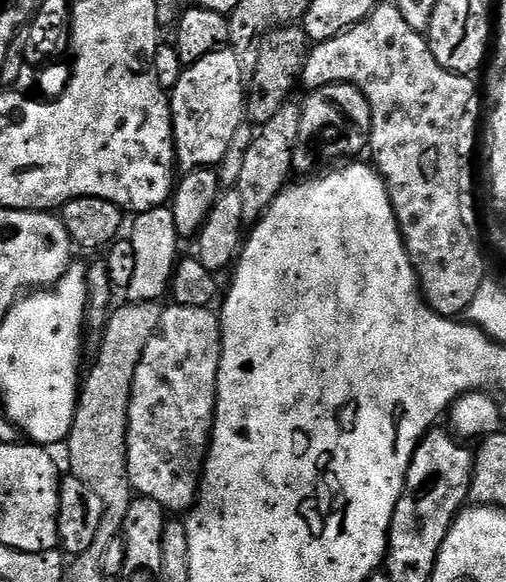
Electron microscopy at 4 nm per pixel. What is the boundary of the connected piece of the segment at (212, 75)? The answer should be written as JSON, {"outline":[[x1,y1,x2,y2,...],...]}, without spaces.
{"outline":[[229,47,200,58,200,62,183,67,180,82,169,89,170,121,174,127,174,155,183,173,211,168,222,163,232,138,243,131,246,115,248,80,242,77,243,57]]}

